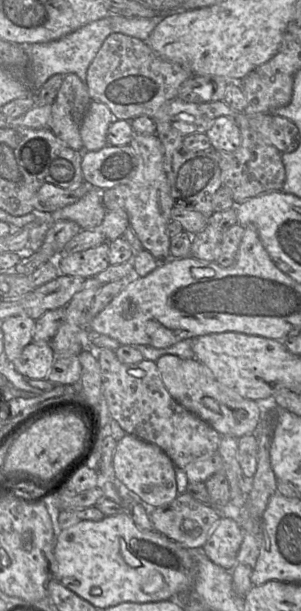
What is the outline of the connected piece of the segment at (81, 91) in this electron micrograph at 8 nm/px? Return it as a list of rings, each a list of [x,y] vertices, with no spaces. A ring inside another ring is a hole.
[[[74,73],[64,76],[58,94],[52,103],[48,128],[68,147],[85,151],[80,127],[91,102],[86,84]]]

